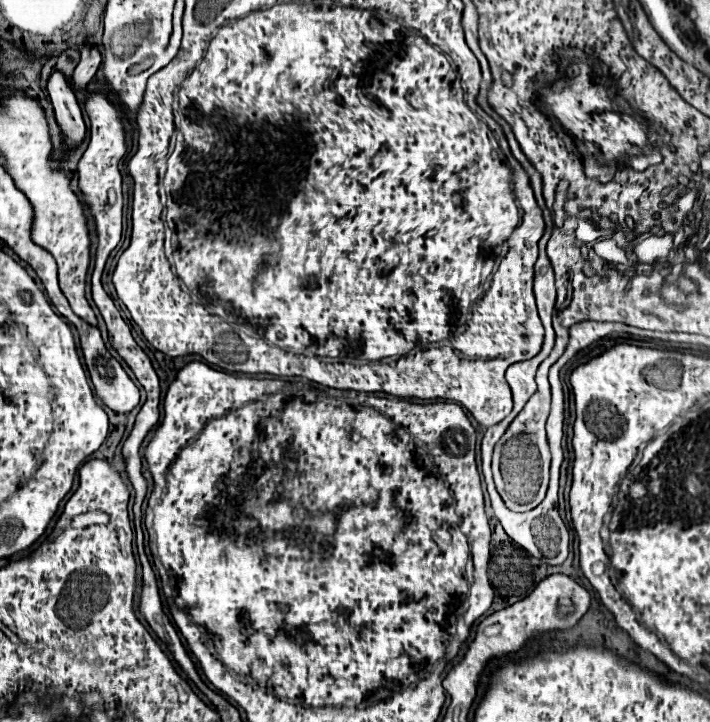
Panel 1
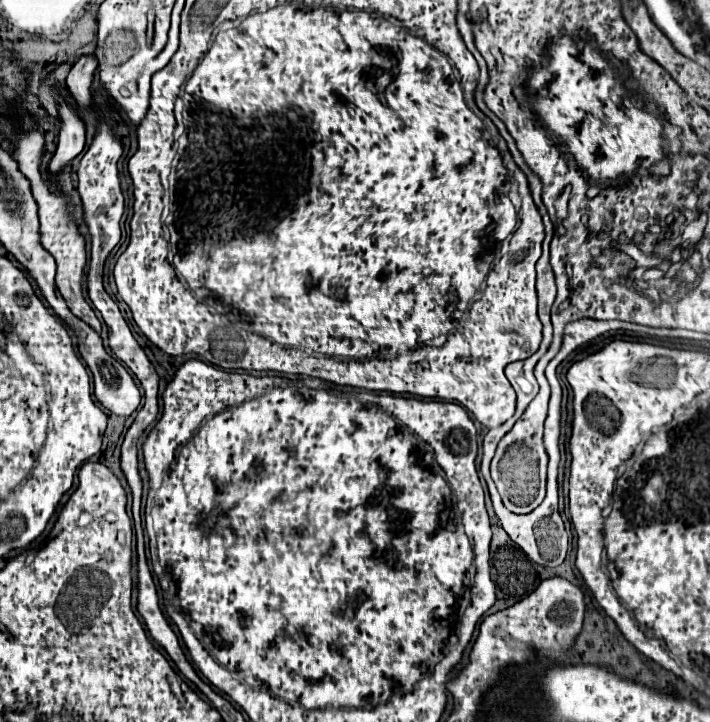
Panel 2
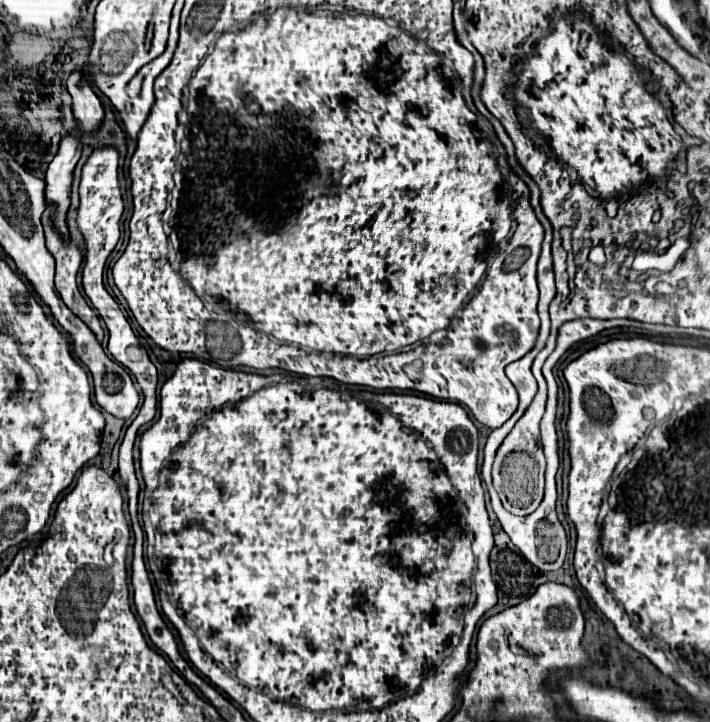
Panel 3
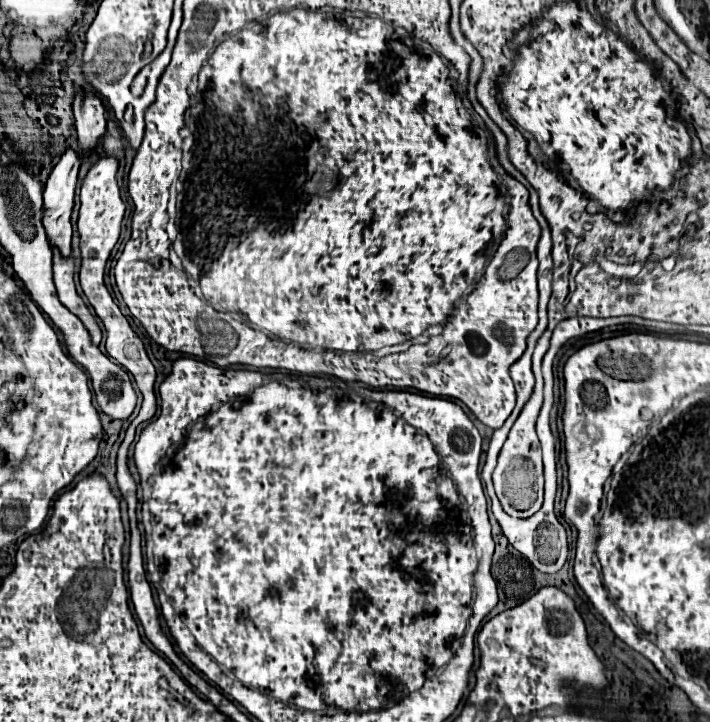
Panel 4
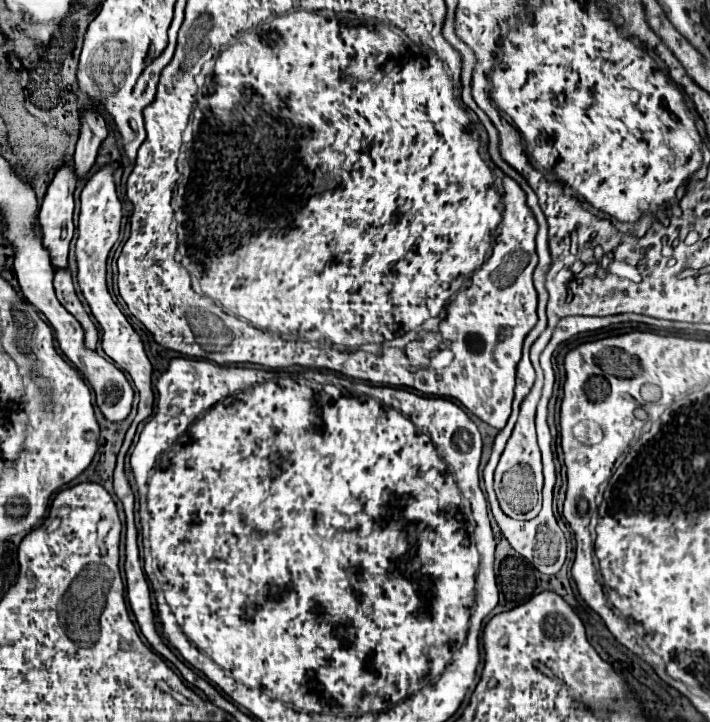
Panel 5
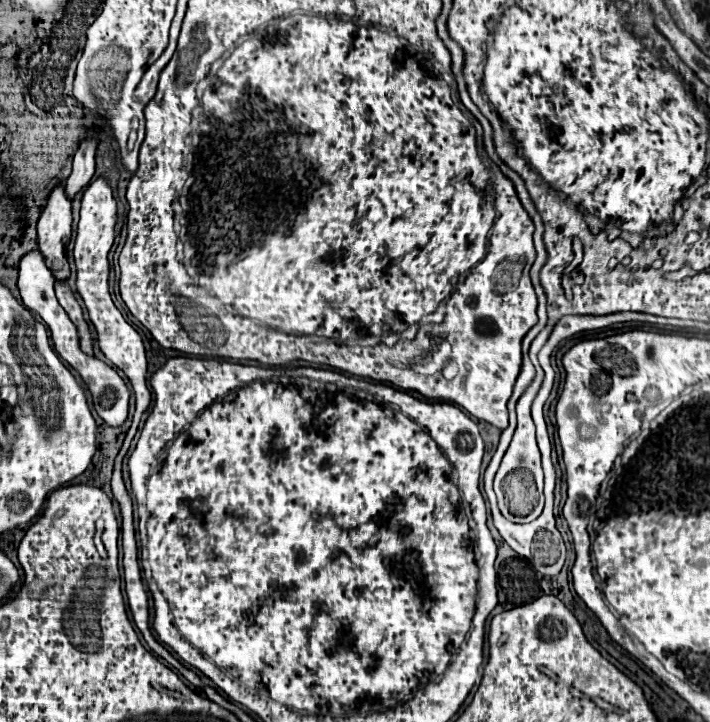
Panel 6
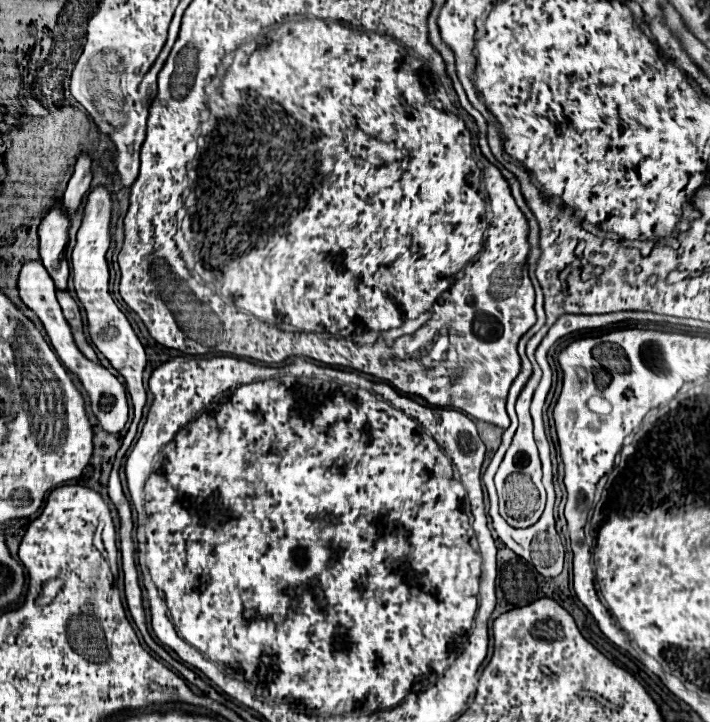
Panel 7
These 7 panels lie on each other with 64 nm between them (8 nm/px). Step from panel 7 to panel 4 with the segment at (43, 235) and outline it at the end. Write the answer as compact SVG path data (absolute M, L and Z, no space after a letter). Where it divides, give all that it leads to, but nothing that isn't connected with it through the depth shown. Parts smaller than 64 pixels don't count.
M66 150L60 162L54 166L46 188L44 188L44 228L48 242L60 250L64 258L70 256L72 222L70 214L74 208L74 190L78 178L80 158L74 150Z

